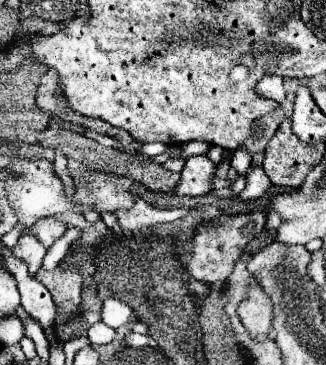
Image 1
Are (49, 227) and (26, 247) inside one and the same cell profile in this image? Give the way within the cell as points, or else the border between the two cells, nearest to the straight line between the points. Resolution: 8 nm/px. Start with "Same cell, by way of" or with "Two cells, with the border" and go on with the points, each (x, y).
Two cells, with the border (21, 235), (32, 235), (33, 239), (38, 239), (38, 242), (41, 244), (41, 247), (44, 247), (46, 251)

